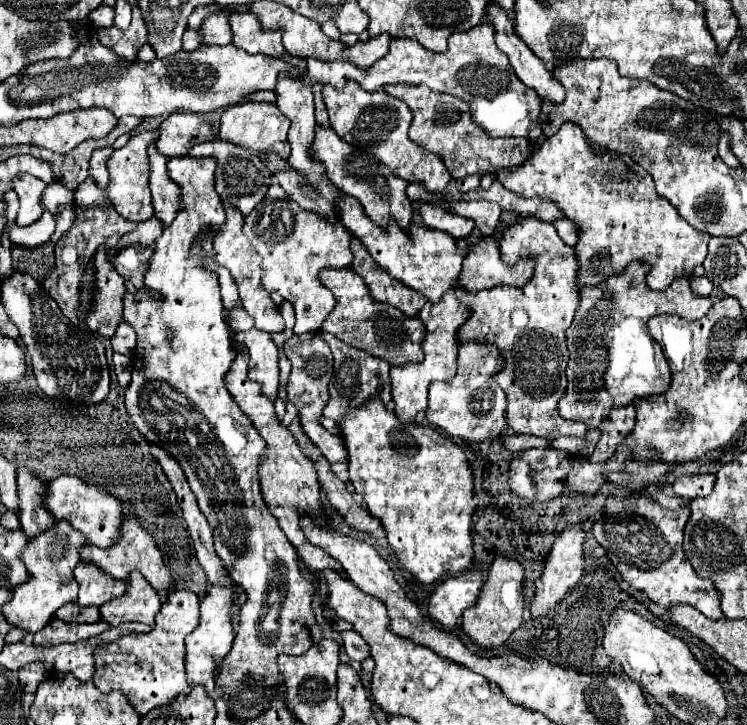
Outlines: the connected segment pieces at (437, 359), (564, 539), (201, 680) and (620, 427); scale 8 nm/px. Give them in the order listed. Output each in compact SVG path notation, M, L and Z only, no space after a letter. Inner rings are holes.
M451 288L447 294L441 296L441 300L427 302L419 318L427 328L427 336L423 340L423 352L425 360L421 364L405 364L405 366L393 366L391 368L391 384L393 384L393 402L395 402L395 414L405 418L405 422L413 422L419 410L425 410L427 406L427 388L435 380L451 380L457 372L457 330L463 326L463 322L471 316L469 306L461 304L461 300L455 296L455 290Z
M581 524L565 526L559 532L559 536L557 536L557 540L553 544L553 550L549 552L549 556L545 560L545 570L543 570L543 576L541 576L541 588L535 592L535 598L533 598L533 604L531 604L531 616L533 616L535 624L545 614L545 610L549 610L559 600L563 600L565 594L583 576L583 566L585 566L583 564L583 544L585 544L585 530L583 530Z
M207 584L207 592L201 600L201 622L199 626L185 638L187 644L187 682L203 684L207 692L213 692L215 686L215 670L217 662L231 650L231 644L235 640L235 628L233 628L233 596L237 592L233 588Z
M623 406L623 408L613 408L607 418L603 418L599 430L601 430L601 440L589 458L591 462L603 462L615 456L617 446L633 432L635 426L635 406Z

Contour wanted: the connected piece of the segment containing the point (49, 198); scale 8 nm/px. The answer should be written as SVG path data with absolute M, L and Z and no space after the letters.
M55 180L55 182L51 182L51 184L45 188L41 202L43 202L43 206L45 206L51 214L55 214L55 212L57 212L57 206L73 202L73 190L65 188L61 182Z

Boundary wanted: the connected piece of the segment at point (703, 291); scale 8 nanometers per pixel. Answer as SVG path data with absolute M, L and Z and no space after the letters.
M707 276L691 278L691 286L693 286L693 292L697 292L697 294L701 294L701 296L709 296L711 290L713 290L713 284L709 282Z

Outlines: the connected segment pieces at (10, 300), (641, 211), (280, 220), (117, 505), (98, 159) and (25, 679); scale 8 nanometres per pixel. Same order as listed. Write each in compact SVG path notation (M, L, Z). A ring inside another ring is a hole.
M13 272L13 276L1 284L1 298L11 322L19 328L35 378L45 394L85 404L97 404L109 394L111 382L103 340L89 328L83 328L83 324L73 326L39 282L29 274Z
M565 122L561 130L545 140L545 146L531 154L523 166L515 172L503 170L497 174L501 184L523 198L549 198L557 202L561 210L565 210L567 218L573 220L581 228L579 244L575 246L577 262L579 262L579 286L597 286L601 278L609 274L625 270L625 266L633 260L641 260L651 264L651 272L647 274L647 282L653 290L665 290L675 278L691 276L697 264L703 264L707 254L707 242L711 240L709 234L699 232L697 228L689 226L669 204L663 196L657 194L653 178L635 164L629 156L621 156L617 152L605 152L603 156L595 156L593 150L587 146L581 126Z
M271 184L265 198L245 218L245 236L257 248L263 264L263 286L269 292L279 292L295 308L295 334L317 332L335 306L333 294L319 282L323 268L351 266L349 242L353 234L341 226L339 220L325 220L323 216L301 210L297 202L279 186Z
M59 476L51 480L49 484L49 494L45 496L45 506L49 506L49 512L53 514L53 520L65 518L67 522L73 524L75 530L83 532L89 540L89 544L97 548L109 548L113 546L119 536L121 536L121 526L125 522L125 512L121 506L121 500L113 496L107 490L101 490L93 484L83 482L77 476Z
M107 146L107 148L99 148L93 152L91 156L91 162L89 162L89 174L95 178L95 182L99 184L99 188L105 192L105 186L109 182L109 174L107 174L107 160L111 156L113 148Z
M35 662L19 670L19 682L27 694L35 694L37 686L45 680L45 676L47 676L47 670L43 662Z

